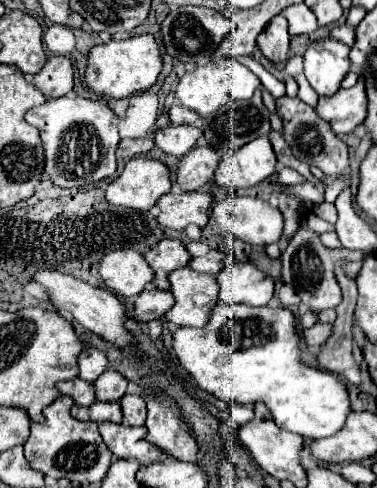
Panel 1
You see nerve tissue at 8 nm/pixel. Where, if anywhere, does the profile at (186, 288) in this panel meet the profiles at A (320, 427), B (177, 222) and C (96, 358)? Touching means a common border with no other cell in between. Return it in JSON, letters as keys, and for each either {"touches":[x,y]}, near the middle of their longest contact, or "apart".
{"A":{"touches":[195,326]},"B":"apart","C":"apart"}

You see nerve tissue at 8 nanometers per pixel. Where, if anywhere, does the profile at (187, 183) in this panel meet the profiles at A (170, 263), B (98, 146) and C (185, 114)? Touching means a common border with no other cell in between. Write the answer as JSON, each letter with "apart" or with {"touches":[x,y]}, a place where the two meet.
{"A":"apart","B":"apart","C":"apart"}

